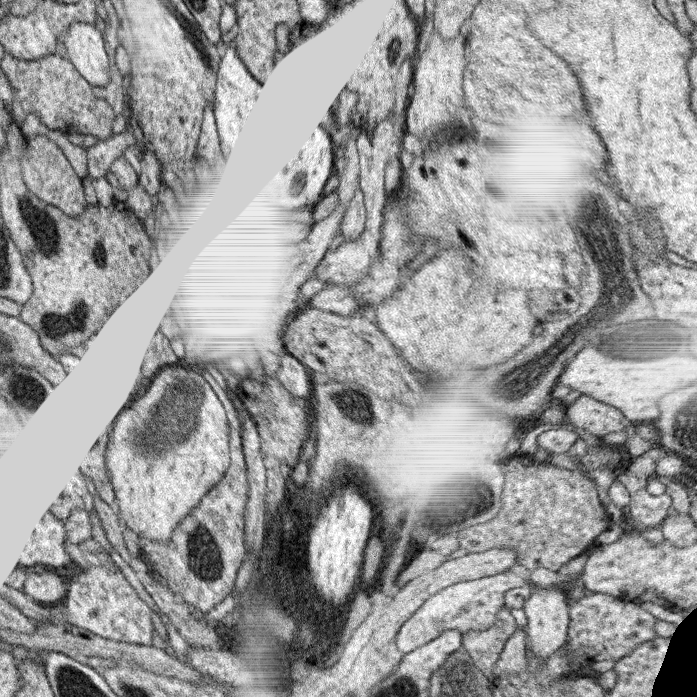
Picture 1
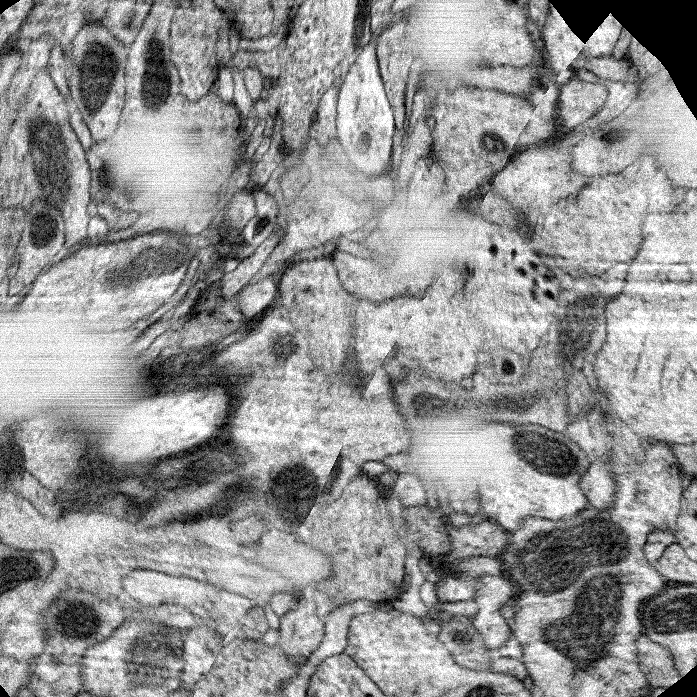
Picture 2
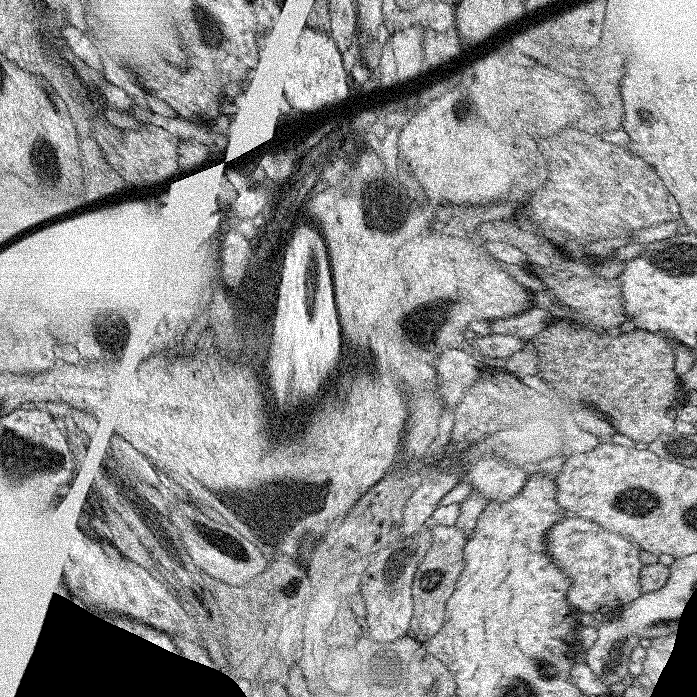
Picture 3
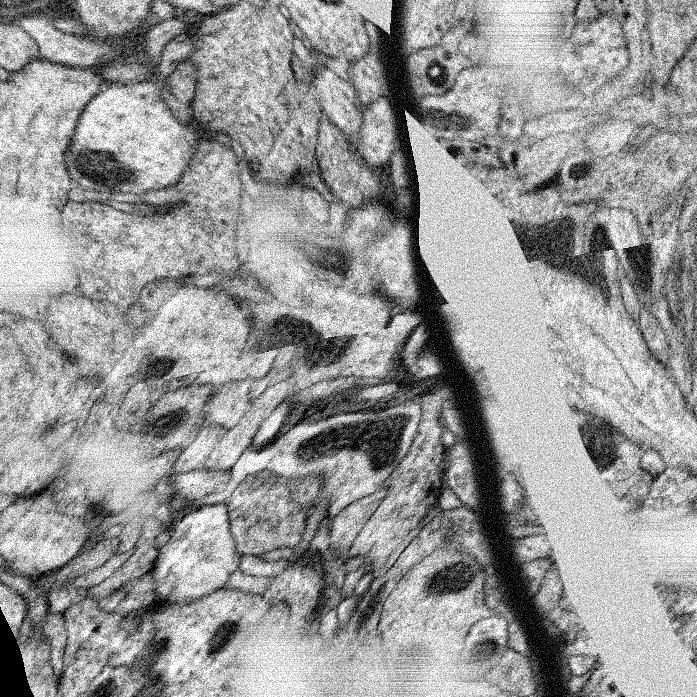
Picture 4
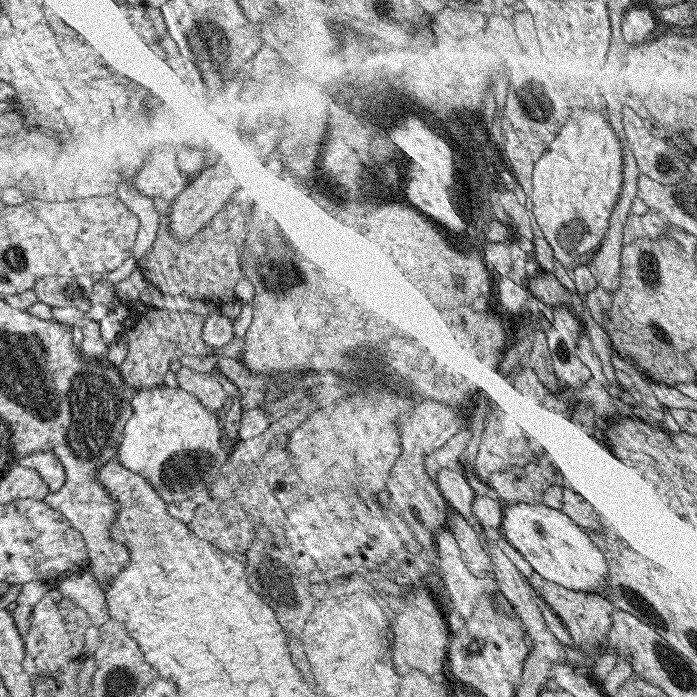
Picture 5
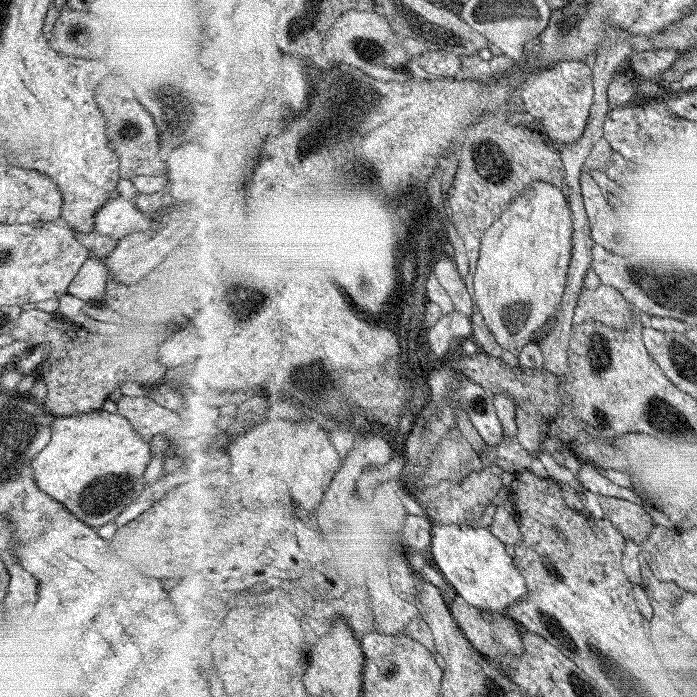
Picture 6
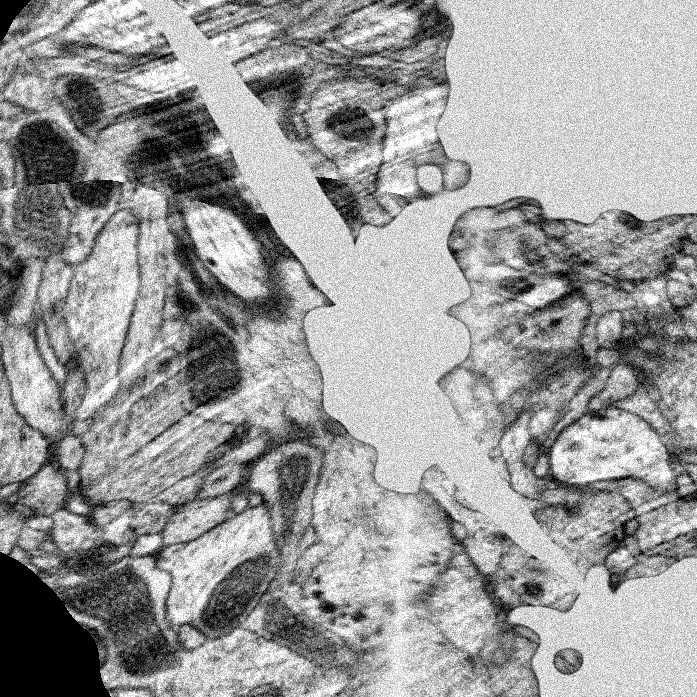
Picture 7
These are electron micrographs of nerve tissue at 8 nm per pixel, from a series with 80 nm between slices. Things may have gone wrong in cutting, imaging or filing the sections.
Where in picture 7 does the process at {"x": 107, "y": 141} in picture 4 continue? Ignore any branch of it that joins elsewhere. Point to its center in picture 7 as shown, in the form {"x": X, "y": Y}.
{"x": 222, "y": 573}

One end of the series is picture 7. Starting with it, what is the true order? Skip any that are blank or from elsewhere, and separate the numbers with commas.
7, 1, 2, 5, 6, 3, 4

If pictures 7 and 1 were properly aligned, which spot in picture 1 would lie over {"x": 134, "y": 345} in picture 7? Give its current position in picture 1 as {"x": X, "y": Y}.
{"x": 470, "y": 571}

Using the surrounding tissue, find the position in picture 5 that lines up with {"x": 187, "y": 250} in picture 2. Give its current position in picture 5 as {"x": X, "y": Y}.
{"x": 563, "y": 250}

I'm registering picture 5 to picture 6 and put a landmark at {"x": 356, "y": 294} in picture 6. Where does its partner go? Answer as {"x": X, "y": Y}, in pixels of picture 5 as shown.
{"x": 452, "y": 234}

